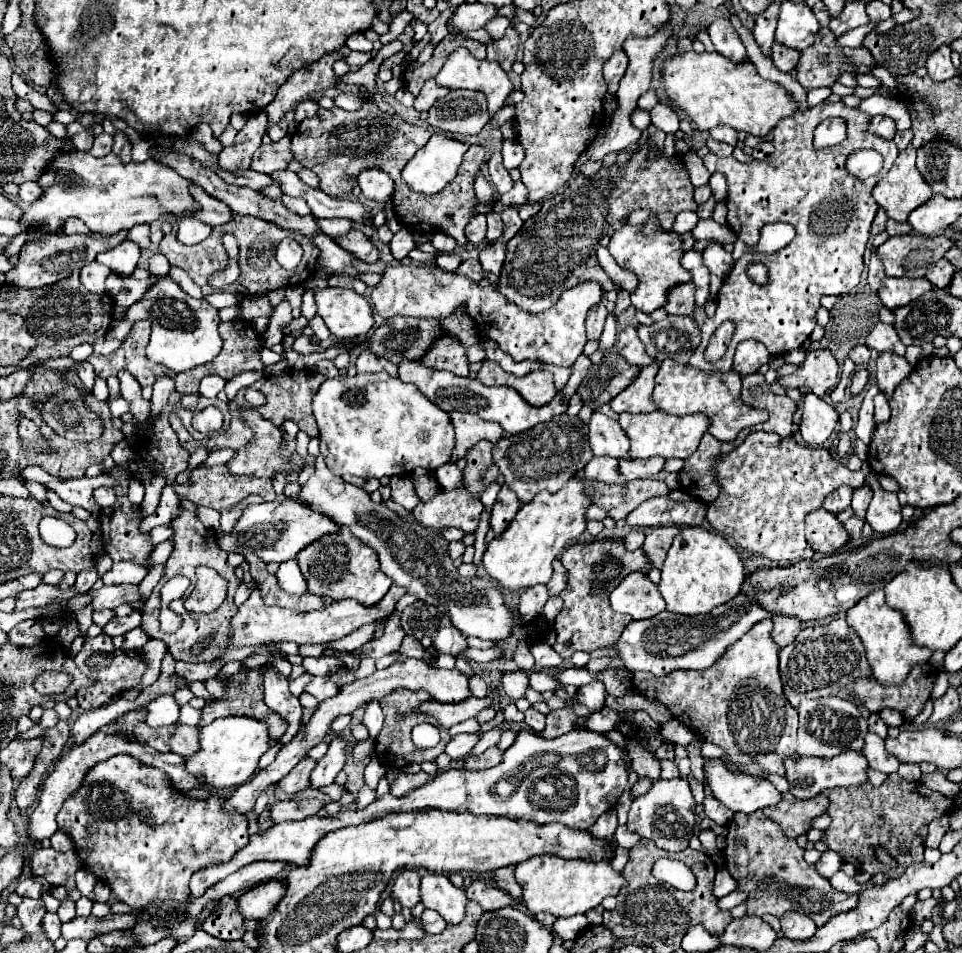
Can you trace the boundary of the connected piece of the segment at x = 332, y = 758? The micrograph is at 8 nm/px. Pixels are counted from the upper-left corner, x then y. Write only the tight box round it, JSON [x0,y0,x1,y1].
[310,736,352,788]

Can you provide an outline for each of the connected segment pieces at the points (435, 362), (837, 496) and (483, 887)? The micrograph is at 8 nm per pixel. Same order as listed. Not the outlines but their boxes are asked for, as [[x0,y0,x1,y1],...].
[[418,334,468,376],[824,486,852,514],[464,880,514,910]]

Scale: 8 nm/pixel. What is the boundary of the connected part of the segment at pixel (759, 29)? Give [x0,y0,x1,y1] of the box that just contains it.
[752,2,778,56]

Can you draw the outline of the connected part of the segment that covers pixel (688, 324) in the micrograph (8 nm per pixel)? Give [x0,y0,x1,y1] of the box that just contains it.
[638,316,700,364]

